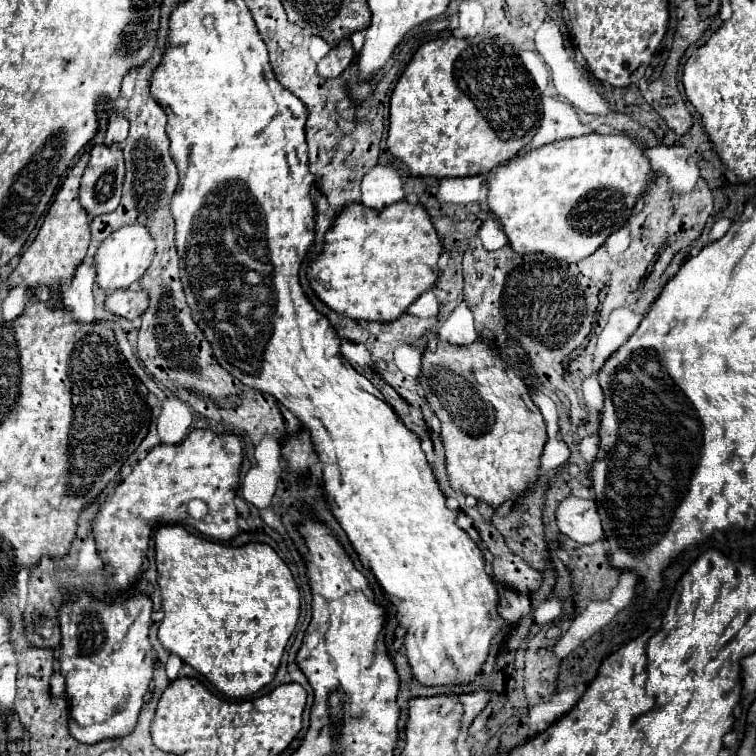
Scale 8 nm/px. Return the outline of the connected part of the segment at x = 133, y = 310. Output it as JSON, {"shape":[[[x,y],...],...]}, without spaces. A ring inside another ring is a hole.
{"shape":[[[118,289],[108,295],[106,309],[122,315],[130,321],[140,317],[148,307],[148,291],[146,289]]]}

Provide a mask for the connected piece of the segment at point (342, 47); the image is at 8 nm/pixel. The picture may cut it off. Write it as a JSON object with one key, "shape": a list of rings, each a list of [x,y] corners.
{"shape":[[[346,37],[342,43],[338,43],[330,53],[318,61],[318,73],[326,79],[338,77],[354,59],[354,47],[350,37]]]}

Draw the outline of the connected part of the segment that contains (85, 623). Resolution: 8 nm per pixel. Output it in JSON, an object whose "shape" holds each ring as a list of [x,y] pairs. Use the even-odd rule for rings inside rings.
{"shape":[[[80,589],[74,595],[64,597],[64,605],[58,611],[62,629],[62,655],[60,673],[66,677],[66,699],[70,705],[70,733],[82,743],[94,743],[102,739],[124,737],[134,731],[138,713],[144,705],[144,695],[152,681],[154,657],[148,641],[152,615],[152,601],[148,595],[138,593],[118,603],[104,603],[92,597],[92,593]]]}

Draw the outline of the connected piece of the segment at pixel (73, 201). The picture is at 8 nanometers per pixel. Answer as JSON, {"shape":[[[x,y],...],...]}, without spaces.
{"shape":[[[86,151],[80,161],[68,171],[56,199],[52,201],[44,223],[36,235],[36,239],[32,241],[32,245],[26,249],[26,253],[22,255],[18,267],[12,271],[10,275],[10,285],[16,287],[20,283],[28,283],[28,287],[36,287],[36,285],[46,285],[48,289],[54,289],[58,283],[58,289],[64,289],[64,285],[70,285],[70,279],[74,275],[74,269],[82,263],[82,259],[86,257],[88,245],[90,245],[90,223],[88,223],[88,215],[86,209],[80,205],[78,199],[78,189],[80,189],[80,177],[88,165],[90,159],[90,151]]]}

